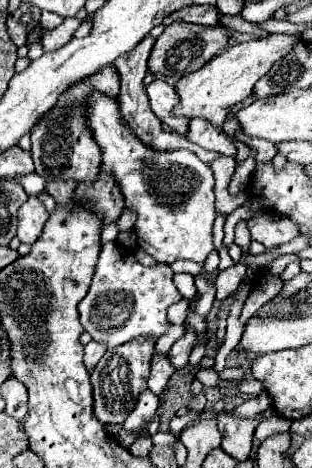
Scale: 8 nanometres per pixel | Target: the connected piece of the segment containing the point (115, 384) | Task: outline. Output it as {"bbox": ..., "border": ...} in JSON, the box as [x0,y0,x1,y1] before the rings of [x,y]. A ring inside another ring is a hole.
{"bbox":[92,339,154,423],"border":[[[134,339],[132,343],[124,343],[124,347],[114,347],[106,351],[100,359],[98,367],[92,371],[92,389],[94,389],[94,413],[102,423],[124,423],[124,419],[132,413],[138,403],[138,395],[146,389],[146,379],[150,375],[150,359],[154,353],[154,339]]]}

